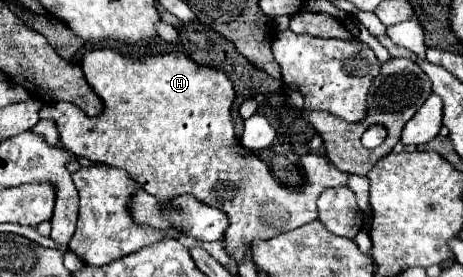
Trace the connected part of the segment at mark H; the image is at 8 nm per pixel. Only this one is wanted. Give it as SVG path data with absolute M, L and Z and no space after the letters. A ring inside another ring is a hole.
M99 49L99 51L91 51L85 55L83 63L83 73L85 73L85 79L87 83L93 87L93 91L96 91L97 95L103 99L105 103L105 111L101 117L87 117L77 105L73 103L51 103L51 105L43 105L41 109L41 117L43 119L55 119L57 121L57 129L59 129L59 135L61 135L61 145L71 151L73 155L77 157L85 157L89 159L91 163L103 163L103 165L113 165L113 167L123 167L129 171L129 175L147 191L151 193L153 197L157 197L159 201L169 201L169 199L175 199L179 195L193 195L201 203L205 203L209 207L217 207L221 211L225 211L231 219L231 225L227 229L227 235L225 235L225 243L227 243L227 253L235 259L235 261L241 261L243 255L247 253L249 255L249 245L253 239L271 239L271 237L277 237L279 233L285 233L285 231L291 231L291 229L297 229L297 227L303 227L311 221L317 219L317 200L319 195L329 189L329 187L339 187L339 185L345 185L347 183L347 173L339 171L337 167L333 167L327 157L321 155L313 155L309 153L301 157L302 168L305 172L306 182L299 189L289 189L289 187L283 187L269 171L269 167L251 151L247 151L239 139L235 137L235 131L233 131L233 119L231 119L231 107L233 107L233 101L235 101L235 89L231 85L231 81L227 79L227 75L215 67L209 67L209 65L197 65L195 61L191 61L187 55L177 55L177 53L167 53L167 55L155 55L155 57L127 57L119 51L113 51L113 49Z

